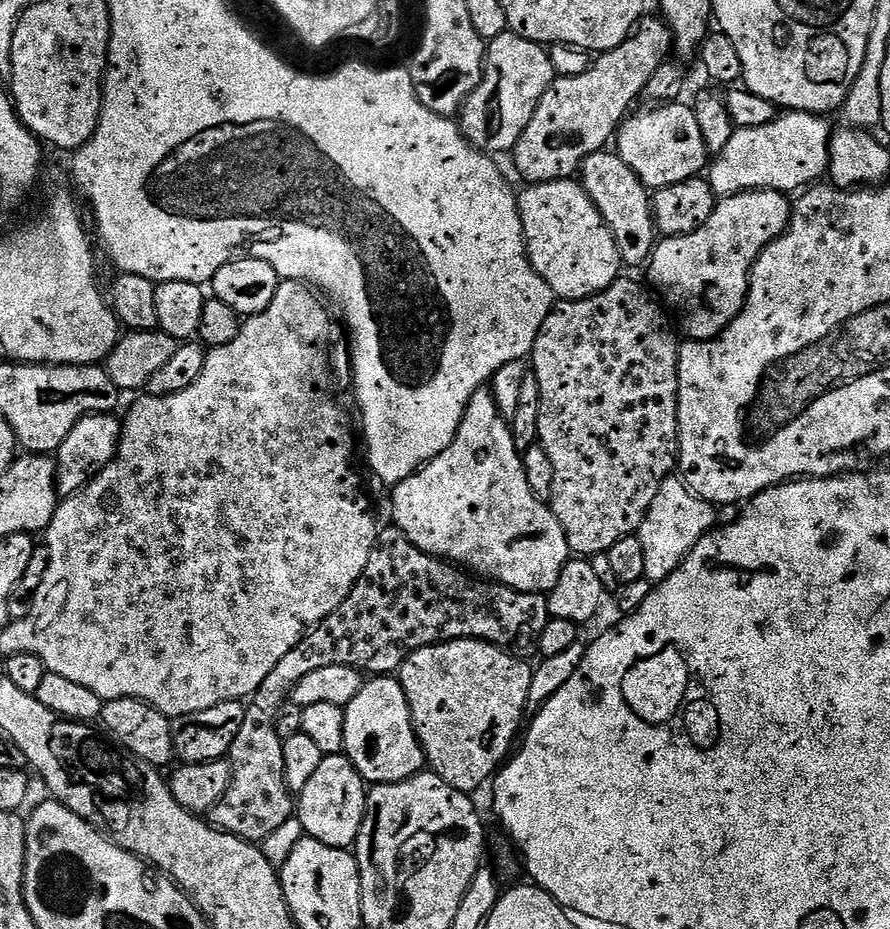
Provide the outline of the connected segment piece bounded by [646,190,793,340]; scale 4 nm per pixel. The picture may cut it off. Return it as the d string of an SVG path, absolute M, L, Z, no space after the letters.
M774 190L739 192L737 196L723 197L717 203L714 214L710 214L707 222L694 230L694 234L669 236L657 243L646 265L646 273L652 279L651 287L658 293L659 299L675 314L685 337L691 340L713 340L732 324L748 297L748 282L756 259L765 246L777 240L792 223L792 205L793 201L785 193Z

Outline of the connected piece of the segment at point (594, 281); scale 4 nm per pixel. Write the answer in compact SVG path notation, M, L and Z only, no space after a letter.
M579 179L555 180L545 184L528 184L525 192L519 193L520 217L524 231L524 245L528 247L528 260L534 270L550 286L553 297L560 300L581 300L606 290L615 280L621 279L622 261L614 234L606 226L598 206L586 194Z

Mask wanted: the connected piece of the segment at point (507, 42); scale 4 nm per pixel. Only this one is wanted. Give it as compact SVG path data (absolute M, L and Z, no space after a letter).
M511 30L498 34L498 38L487 41L484 76L459 113L460 131L481 152L511 153L522 130L530 126L530 118L534 118L534 110L538 102L542 102L542 94L550 90L556 77L550 51L545 45L522 38Z

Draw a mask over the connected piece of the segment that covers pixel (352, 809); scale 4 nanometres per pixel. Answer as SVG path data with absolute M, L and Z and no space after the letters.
M343 754L325 756L322 766L318 766L317 772L310 777L310 782L306 782L306 786L298 793L298 819L304 827L305 837L326 842L326 846L351 849L368 812L367 801L366 782L348 761L348 757Z

